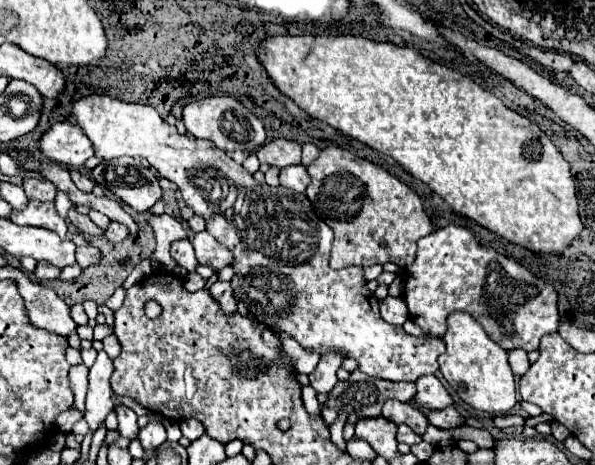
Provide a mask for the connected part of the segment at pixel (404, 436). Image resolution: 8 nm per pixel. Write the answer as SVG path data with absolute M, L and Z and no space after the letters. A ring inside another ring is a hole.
M401 424L401 426L399 426L399 432L397 432L397 442L405 442L405 444L413 446L413 444L419 444L419 442L421 442L421 436L415 434L409 426Z

